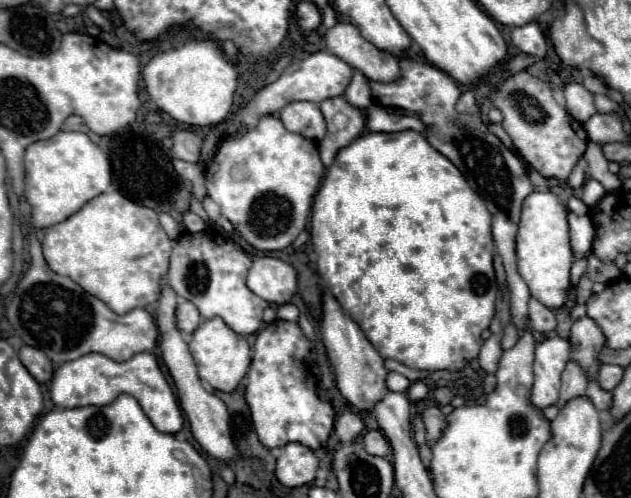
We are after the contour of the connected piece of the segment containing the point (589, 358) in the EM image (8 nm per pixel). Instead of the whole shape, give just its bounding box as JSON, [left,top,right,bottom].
[569,317,605,379]

